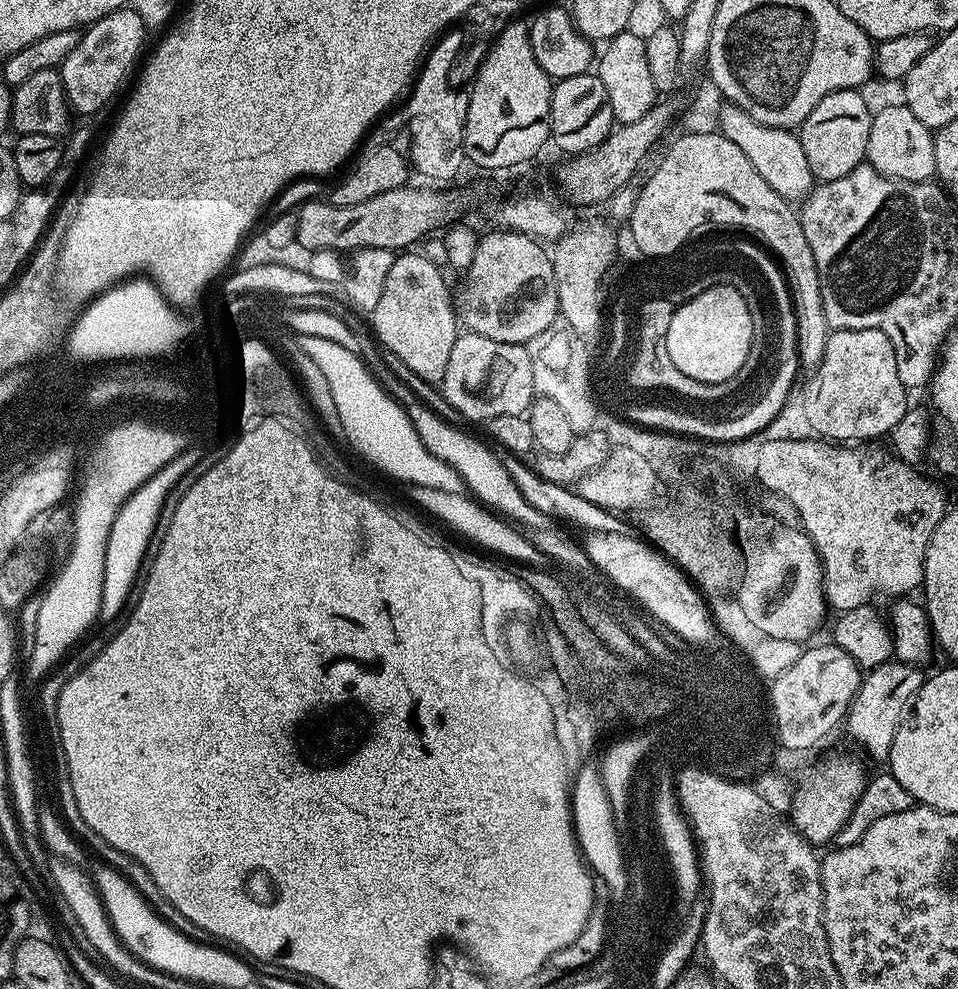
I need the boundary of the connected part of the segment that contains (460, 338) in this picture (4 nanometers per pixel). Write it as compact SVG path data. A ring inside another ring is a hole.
M475 334L457 335L442 381L444 396L449 406L468 420L489 422L502 415L523 417L537 395L532 362L525 345L502 344Z

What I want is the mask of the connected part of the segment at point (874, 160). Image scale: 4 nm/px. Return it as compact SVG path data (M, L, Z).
M897 102L893 108L884 108L873 115L870 134L866 142L867 164L890 181L904 184L920 184L923 180L933 179L936 176L934 162L933 129L926 127L903 103Z

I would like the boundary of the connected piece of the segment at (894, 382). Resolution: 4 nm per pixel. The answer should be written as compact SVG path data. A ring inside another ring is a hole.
M878 330L833 331L828 337L824 357L815 376L816 389L808 400L808 424L817 432L815 435L825 441L876 440L879 436L887 437L910 410L909 393L904 387L902 378L898 378L898 362L894 358L894 346L890 338L886 338L886 334Z

